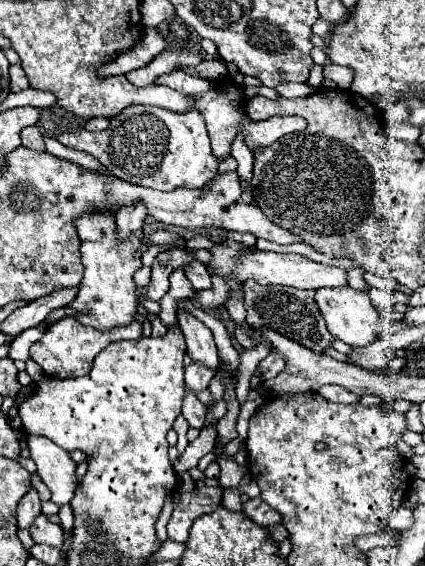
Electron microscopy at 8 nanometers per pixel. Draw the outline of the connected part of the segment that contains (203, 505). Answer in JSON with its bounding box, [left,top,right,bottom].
[166,485,222,541]

